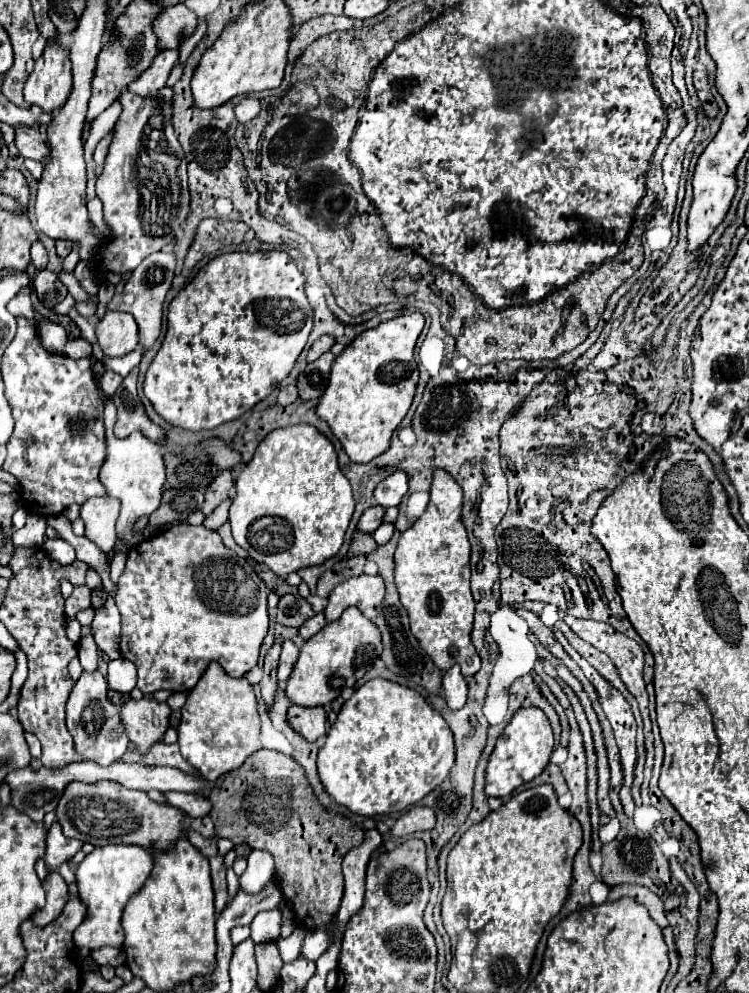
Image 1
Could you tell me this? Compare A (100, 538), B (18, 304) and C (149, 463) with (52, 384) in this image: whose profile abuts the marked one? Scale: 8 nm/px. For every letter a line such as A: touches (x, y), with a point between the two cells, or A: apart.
A: touches (93, 496)
B: touches (26, 317)
C: touches (105, 458)

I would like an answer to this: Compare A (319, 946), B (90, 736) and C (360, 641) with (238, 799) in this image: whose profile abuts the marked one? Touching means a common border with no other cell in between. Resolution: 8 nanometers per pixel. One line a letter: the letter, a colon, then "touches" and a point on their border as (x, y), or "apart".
A: touches (321, 931)
B: apart
C: apart

